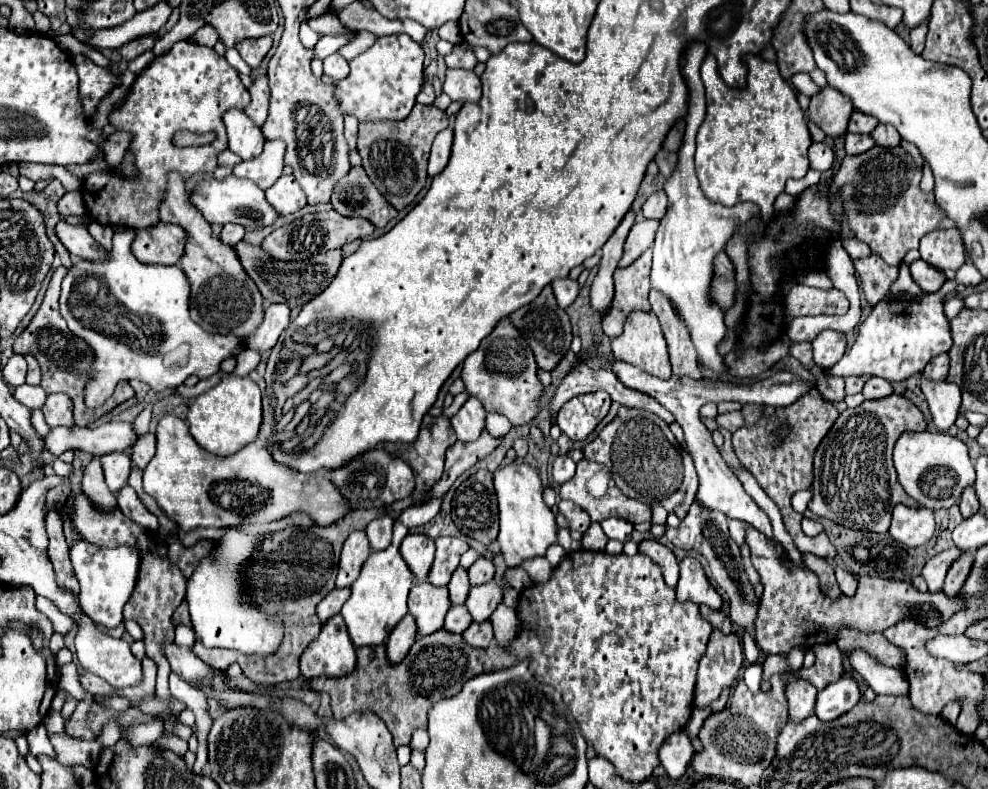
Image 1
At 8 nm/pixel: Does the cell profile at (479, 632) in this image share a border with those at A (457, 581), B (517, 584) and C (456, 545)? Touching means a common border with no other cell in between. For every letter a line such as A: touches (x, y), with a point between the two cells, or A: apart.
A: apart
B: apart
C: apart

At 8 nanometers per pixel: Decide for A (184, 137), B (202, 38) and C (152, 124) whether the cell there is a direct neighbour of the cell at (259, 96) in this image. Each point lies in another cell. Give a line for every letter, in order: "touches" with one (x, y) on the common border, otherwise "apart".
A: apart
B: apart
C: touches (250, 99)

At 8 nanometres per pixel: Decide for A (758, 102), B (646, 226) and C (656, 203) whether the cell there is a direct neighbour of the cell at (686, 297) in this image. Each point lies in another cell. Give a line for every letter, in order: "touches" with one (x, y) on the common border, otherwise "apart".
A: touches (695, 151)
B: touches (655, 234)
C: touches (667, 203)

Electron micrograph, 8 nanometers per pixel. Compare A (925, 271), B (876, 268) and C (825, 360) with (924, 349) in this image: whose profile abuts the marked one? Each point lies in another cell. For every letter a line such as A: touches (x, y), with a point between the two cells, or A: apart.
A: touches (935, 290)
B: touches (880, 301)
C: touches (837, 361)

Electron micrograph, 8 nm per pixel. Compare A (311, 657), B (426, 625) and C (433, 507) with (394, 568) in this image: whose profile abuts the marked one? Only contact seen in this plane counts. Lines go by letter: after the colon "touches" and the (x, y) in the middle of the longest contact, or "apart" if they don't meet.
A: touches (348, 630)
B: touches (407, 597)
C: touches (402, 523)

